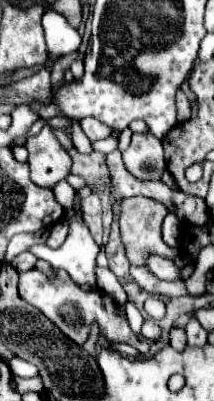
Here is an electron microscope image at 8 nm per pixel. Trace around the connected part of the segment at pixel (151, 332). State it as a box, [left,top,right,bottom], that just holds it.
[141,320,161,340]

